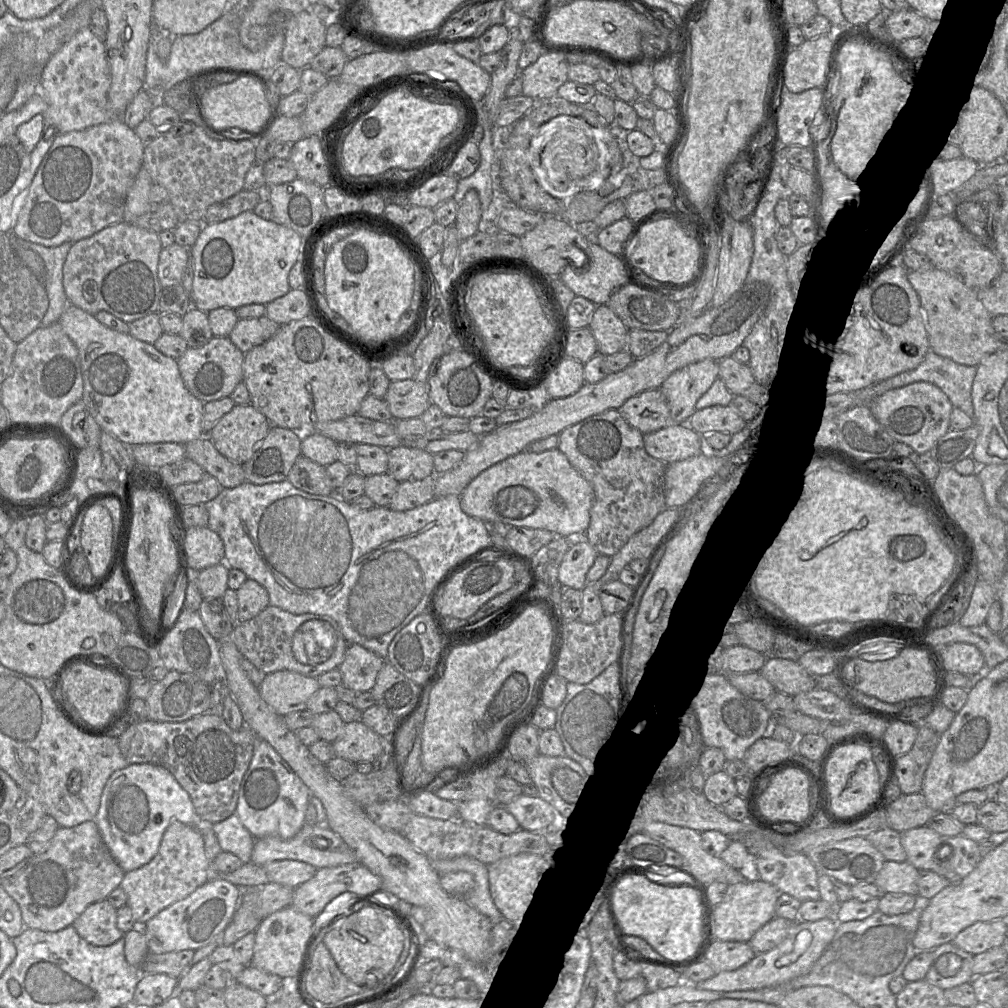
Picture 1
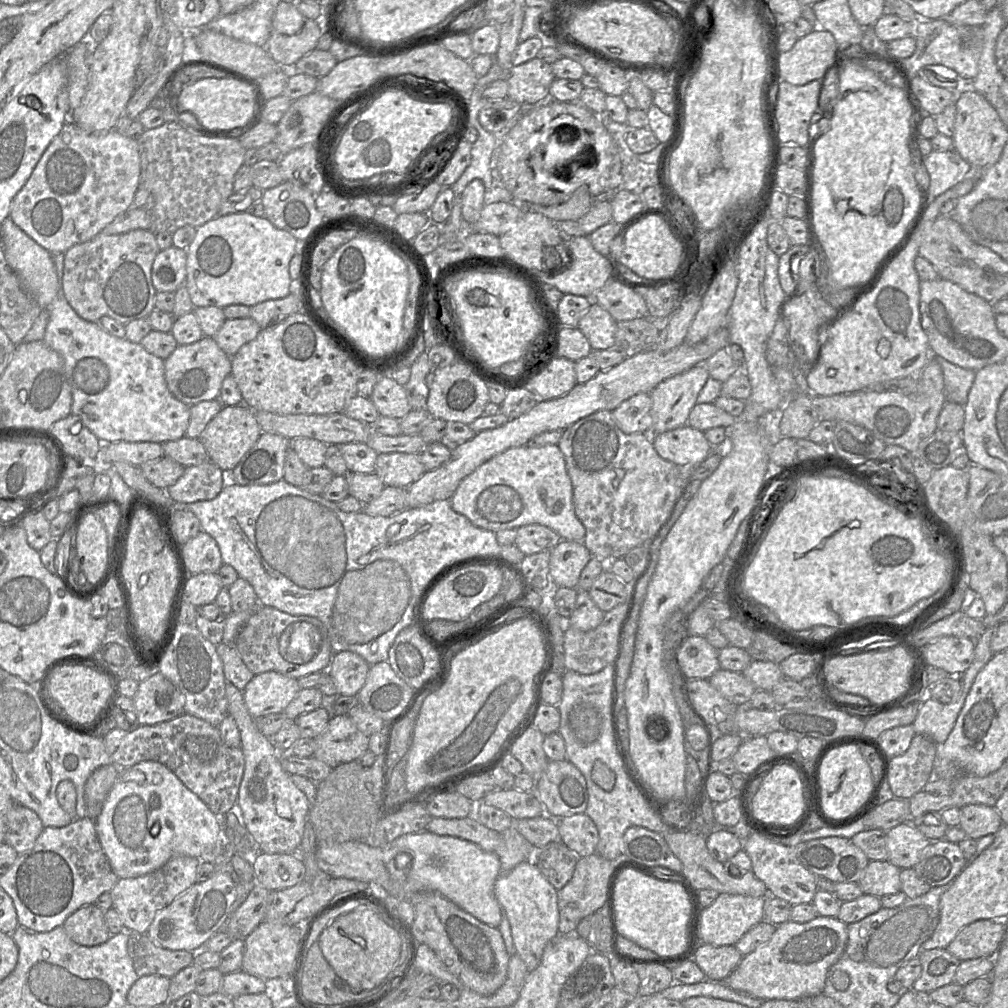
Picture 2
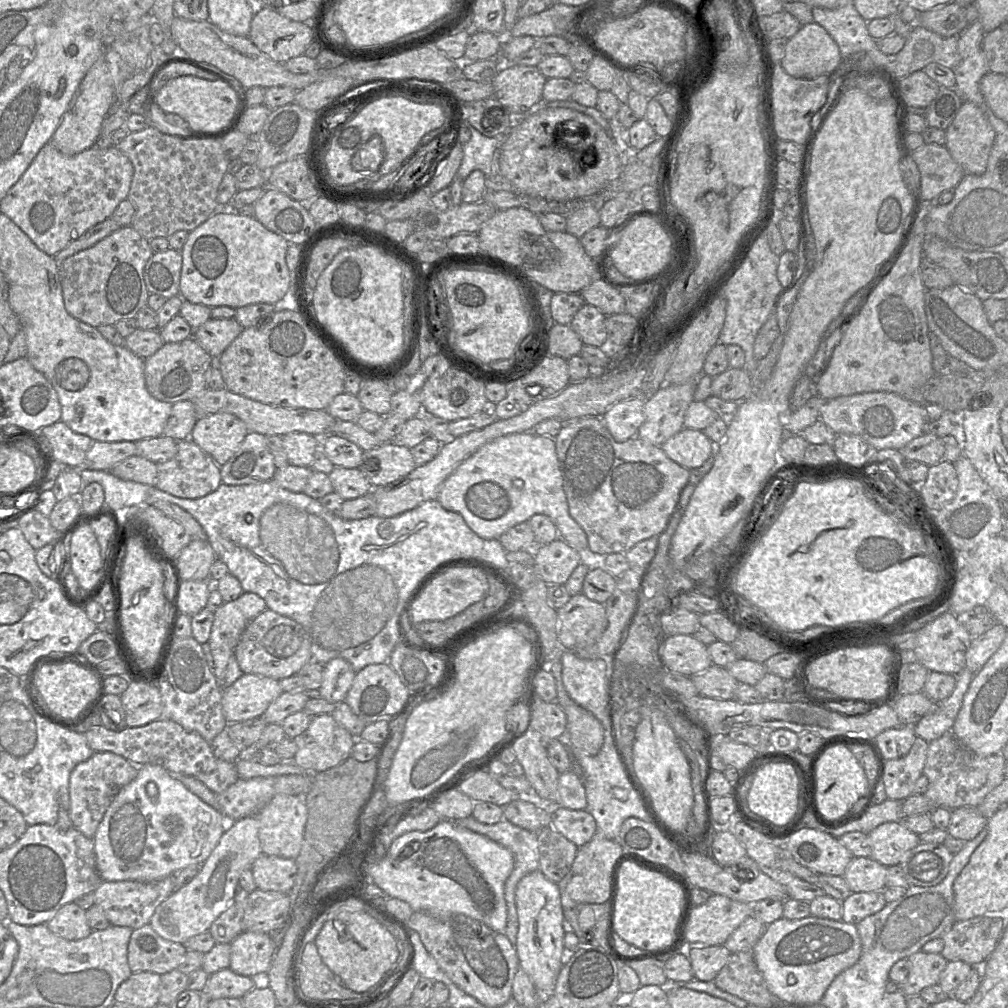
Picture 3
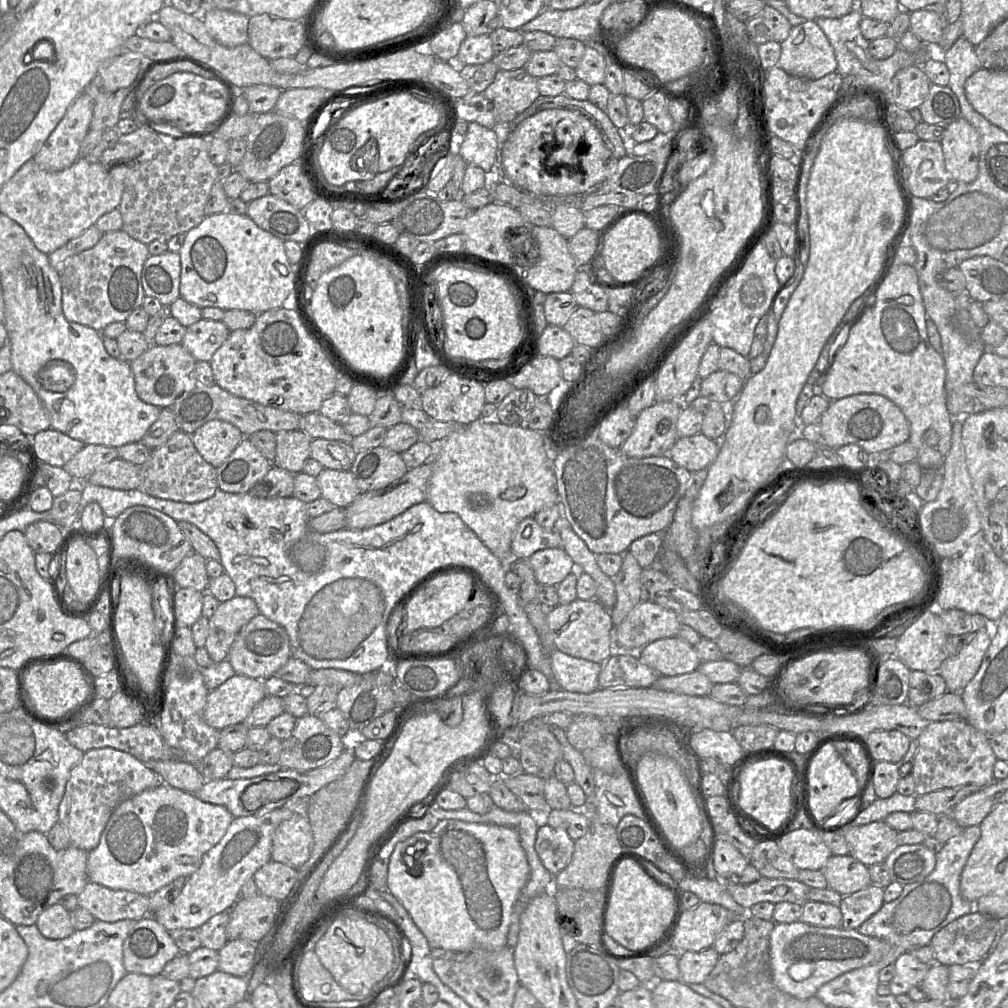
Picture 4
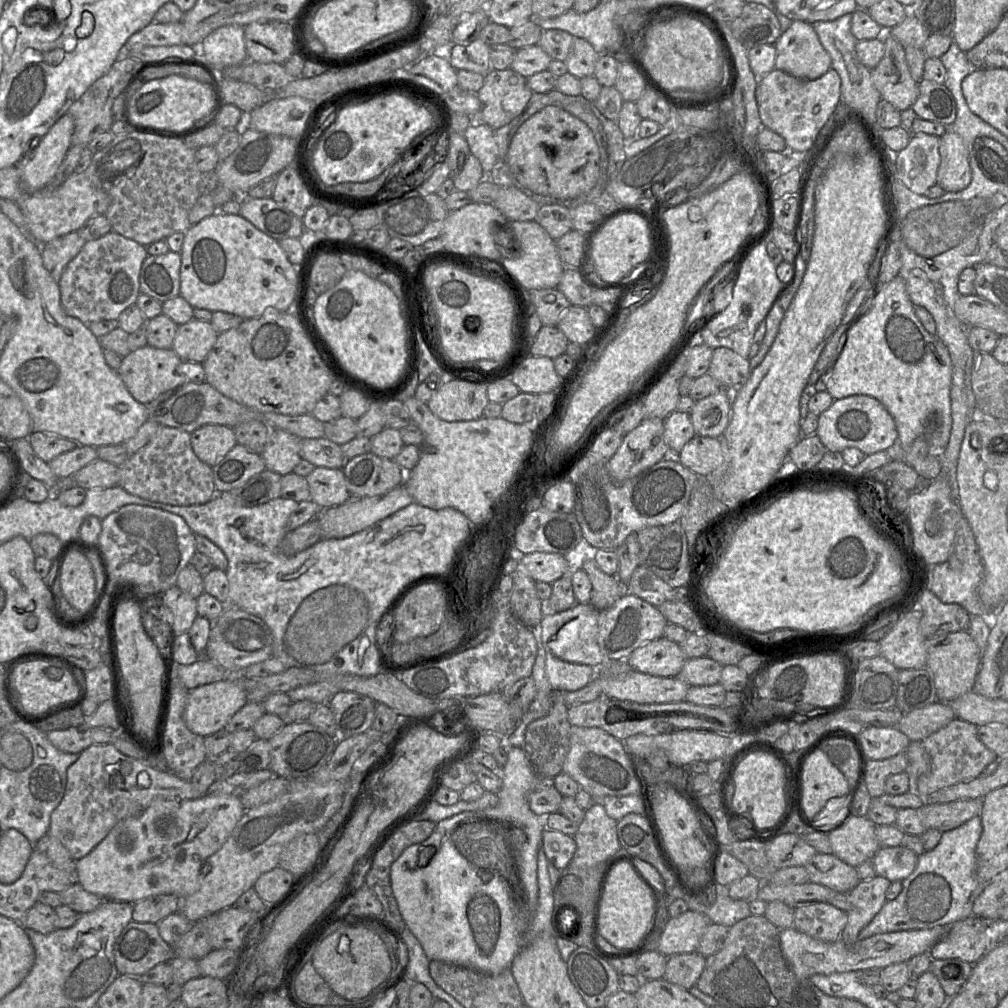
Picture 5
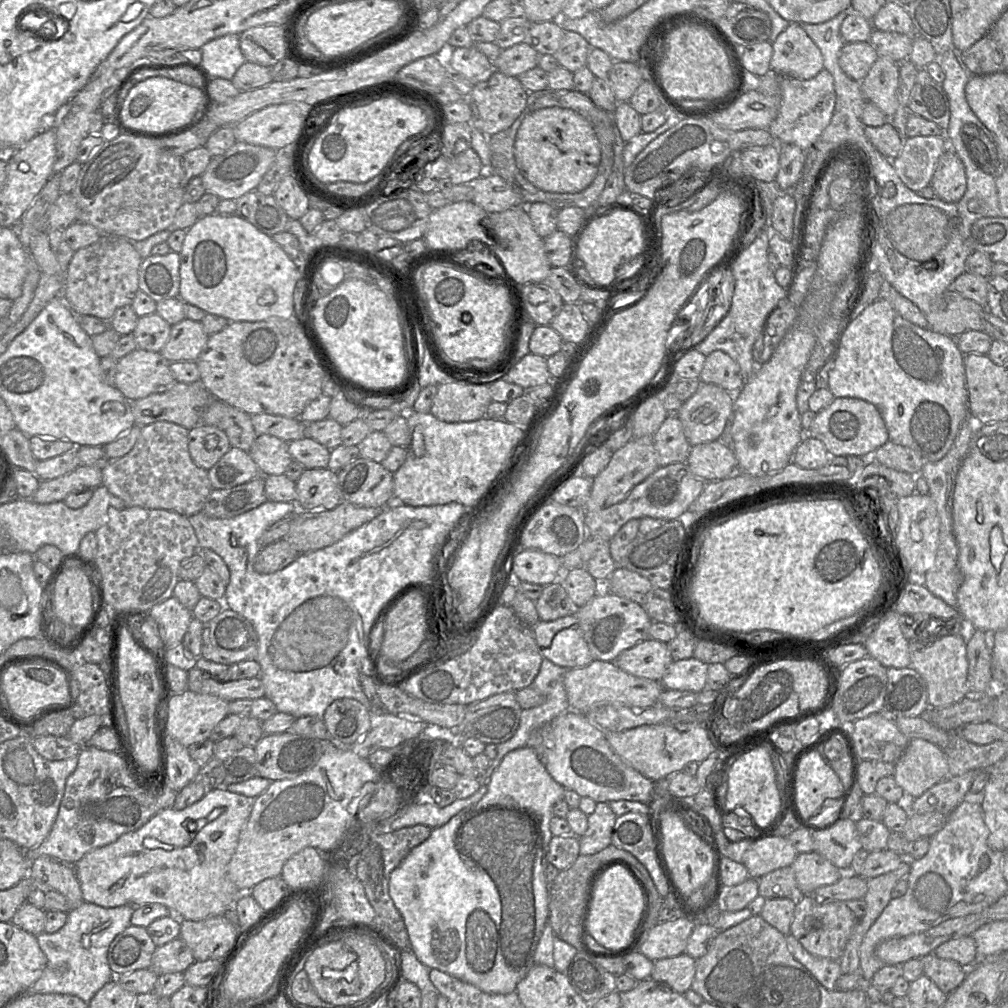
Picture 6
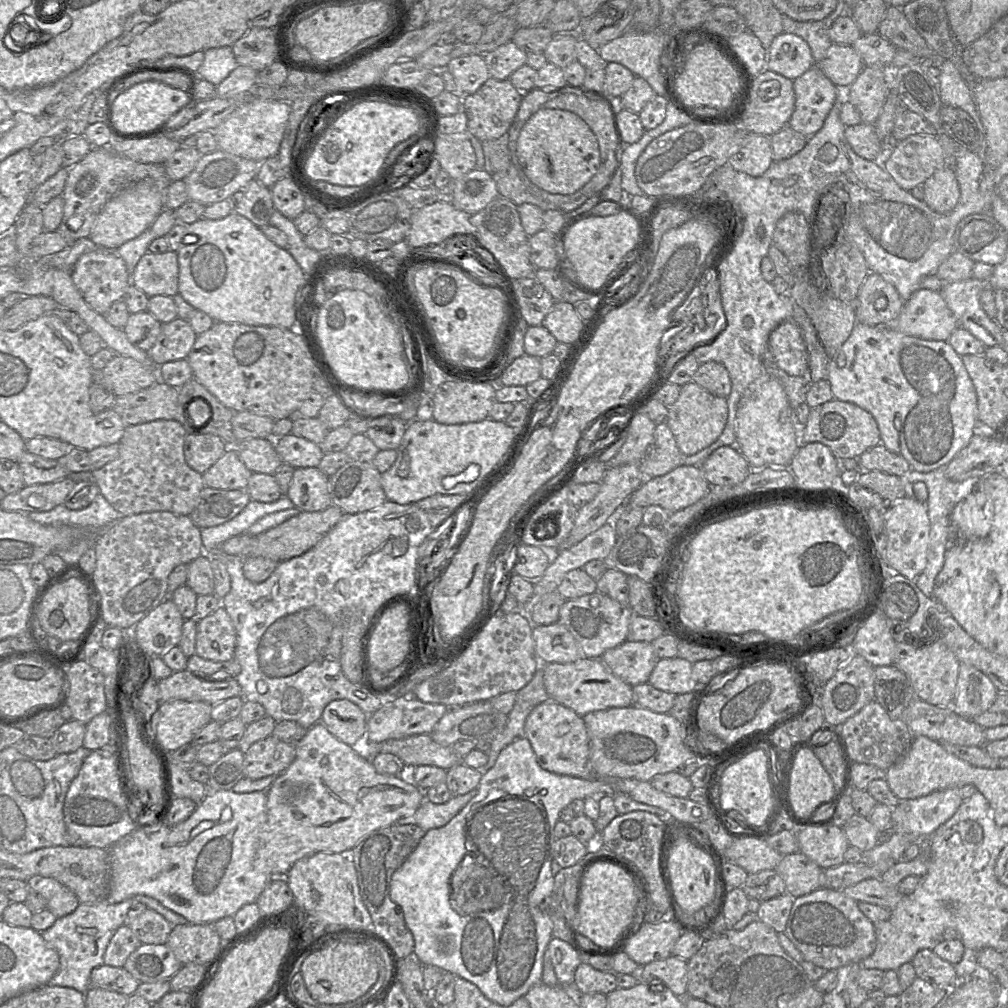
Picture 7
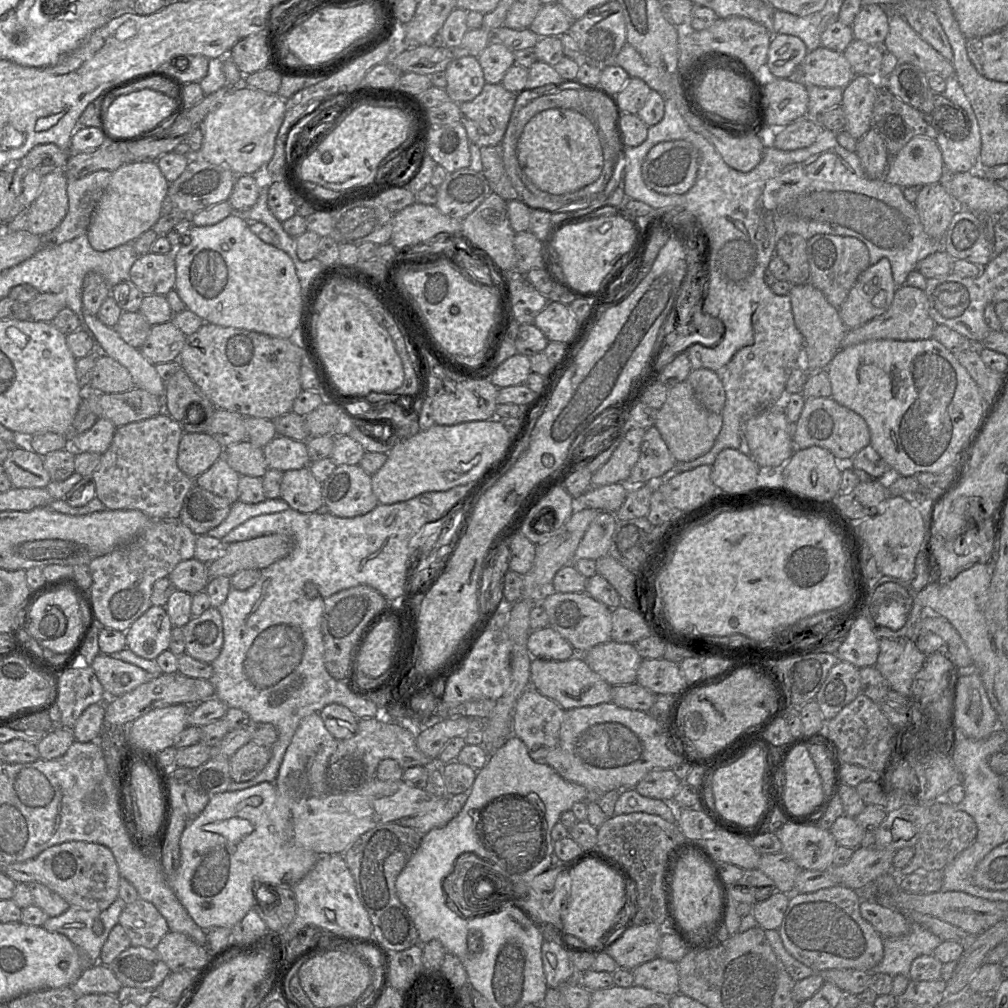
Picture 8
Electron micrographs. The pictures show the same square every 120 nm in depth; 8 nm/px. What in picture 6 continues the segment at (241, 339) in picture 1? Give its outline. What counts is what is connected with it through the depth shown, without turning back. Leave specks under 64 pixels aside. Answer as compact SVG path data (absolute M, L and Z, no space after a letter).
M185 318L172 325L169 339L160 354L169 362L196 361L208 338L201 321Z

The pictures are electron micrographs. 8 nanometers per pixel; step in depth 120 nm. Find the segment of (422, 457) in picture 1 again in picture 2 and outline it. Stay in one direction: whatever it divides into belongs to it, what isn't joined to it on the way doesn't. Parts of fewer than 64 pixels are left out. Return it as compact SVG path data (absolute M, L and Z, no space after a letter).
M390 452L380 453L376 458L375 474L385 486L407 488L425 472L417 454Z

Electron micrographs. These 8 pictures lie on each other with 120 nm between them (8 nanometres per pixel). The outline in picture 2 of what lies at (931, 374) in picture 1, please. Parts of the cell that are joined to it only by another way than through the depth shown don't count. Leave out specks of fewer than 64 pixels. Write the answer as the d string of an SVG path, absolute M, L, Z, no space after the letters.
M937 357L937 360L943 371L947 401L953 401L964 406L968 400L976 371L962 368L942 357Z

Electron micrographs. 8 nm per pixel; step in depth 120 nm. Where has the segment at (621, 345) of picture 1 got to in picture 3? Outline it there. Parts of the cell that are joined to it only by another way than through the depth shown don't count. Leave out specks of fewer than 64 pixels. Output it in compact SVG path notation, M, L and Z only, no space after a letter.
M585 303L574 315L570 326L583 344L606 348L606 316L595 306Z

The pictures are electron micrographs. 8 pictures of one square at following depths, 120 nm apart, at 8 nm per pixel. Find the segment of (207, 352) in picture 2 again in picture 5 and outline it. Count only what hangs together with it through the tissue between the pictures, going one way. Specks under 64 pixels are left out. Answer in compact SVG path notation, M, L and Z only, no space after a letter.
M146 345L122 357L118 373L134 399L142 404L148 404L159 395L176 389L187 382L186 377L179 373L181 363L181 358L172 348L162 349Z

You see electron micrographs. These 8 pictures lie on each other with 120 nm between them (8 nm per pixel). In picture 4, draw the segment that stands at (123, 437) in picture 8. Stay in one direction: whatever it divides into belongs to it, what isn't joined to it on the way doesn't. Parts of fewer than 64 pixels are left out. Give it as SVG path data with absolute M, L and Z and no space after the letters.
M178 430L164 445L153 449L149 459L140 465L140 485L137 489L161 499L200 502L213 496L218 489L216 468L203 459L194 446L192 436Z

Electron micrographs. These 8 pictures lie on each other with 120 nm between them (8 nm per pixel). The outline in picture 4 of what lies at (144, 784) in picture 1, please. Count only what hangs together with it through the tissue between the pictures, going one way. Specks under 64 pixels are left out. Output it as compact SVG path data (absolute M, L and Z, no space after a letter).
M167 783L147 789L125 800L113 811L99 844L88 853L88 880L112 890L152 895L176 878L195 873L202 864L203 856L221 840L233 818L224 806L204 802L194 794Z

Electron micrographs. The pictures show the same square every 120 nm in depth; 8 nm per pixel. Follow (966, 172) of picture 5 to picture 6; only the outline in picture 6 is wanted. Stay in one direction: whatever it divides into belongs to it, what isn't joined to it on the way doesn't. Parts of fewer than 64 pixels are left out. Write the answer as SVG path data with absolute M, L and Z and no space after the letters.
M951 148L939 157L930 185L935 197L945 202L957 202L963 197L967 188L965 167Z

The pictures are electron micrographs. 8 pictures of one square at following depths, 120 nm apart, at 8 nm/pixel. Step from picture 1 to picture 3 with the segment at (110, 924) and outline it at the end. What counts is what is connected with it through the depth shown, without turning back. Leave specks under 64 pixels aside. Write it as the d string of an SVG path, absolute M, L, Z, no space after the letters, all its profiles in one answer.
M74 902L62 906L46 926L53 934L69 941L84 939L92 932L86 911Z

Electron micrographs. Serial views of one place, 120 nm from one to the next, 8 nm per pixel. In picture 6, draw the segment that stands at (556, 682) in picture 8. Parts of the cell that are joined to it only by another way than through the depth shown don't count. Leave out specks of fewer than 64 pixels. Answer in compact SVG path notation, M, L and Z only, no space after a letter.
M594 659L587 666L566 670L564 687L569 708L580 713L587 713L595 705L608 703L650 707L658 703L658 698L664 689L660 681L631 675L620 669L615 662L597 659Z

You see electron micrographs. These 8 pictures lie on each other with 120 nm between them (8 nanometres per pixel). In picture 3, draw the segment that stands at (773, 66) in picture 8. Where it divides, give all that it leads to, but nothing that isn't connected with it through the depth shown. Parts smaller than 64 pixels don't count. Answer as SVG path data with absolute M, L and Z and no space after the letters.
M812 22L801 26L799 31L788 39L784 56L779 64L790 76L815 79L821 75L833 75L841 61L841 53L836 42L822 26Z

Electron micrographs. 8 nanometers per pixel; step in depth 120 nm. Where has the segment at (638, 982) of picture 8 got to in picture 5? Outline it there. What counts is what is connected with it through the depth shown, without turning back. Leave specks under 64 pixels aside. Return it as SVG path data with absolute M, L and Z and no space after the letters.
M697 951L667 957L663 979L686 990L696 986L706 962Z

